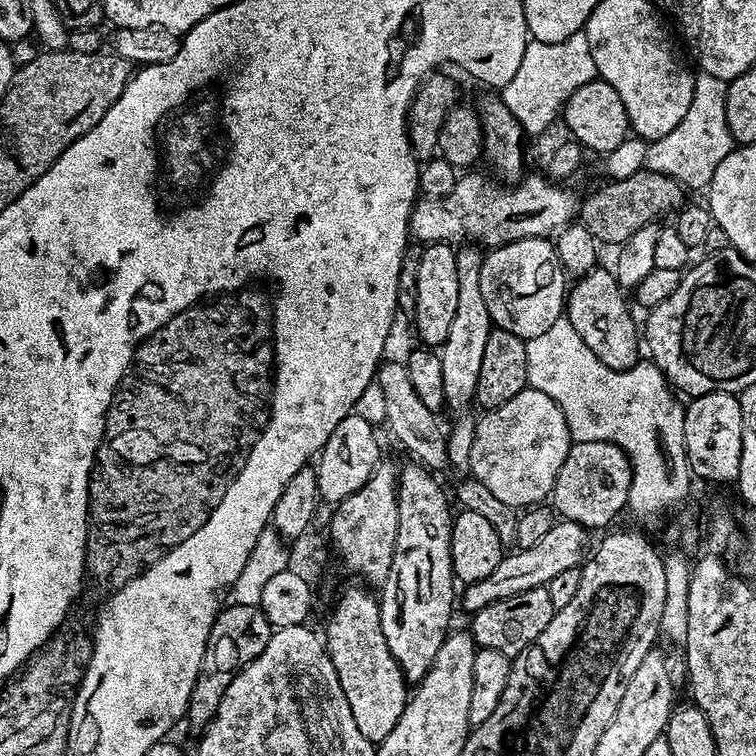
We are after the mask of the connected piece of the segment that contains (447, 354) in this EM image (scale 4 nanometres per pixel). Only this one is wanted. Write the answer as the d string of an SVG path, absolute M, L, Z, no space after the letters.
M460 246L456 248L458 262L458 310L454 310L454 322L450 326L450 334L446 334L446 342L439 349L442 362L442 390L447 411L460 414L476 398L478 386L478 370L482 370L482 354L486 354L486 338L492 333L493 323L486 310L486 298L482 298L482 266L485 253L476 246Z

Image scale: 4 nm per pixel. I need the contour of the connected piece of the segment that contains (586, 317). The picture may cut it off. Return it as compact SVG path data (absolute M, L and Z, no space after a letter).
M597 266L573 284L576 285L573 288L571 285L566 296L566 315L574 330L578 330L582 342L586 342L586 346L614 370L625 372L627 368L634 367L641 359L642 336L636 333L636 324L624 301L625 293L615 275L609 269L607 272L603 266Z

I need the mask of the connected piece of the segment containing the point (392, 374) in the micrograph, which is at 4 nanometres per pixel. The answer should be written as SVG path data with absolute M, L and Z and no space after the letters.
M381 363L377 369L376 382L384 392L386 403L385 425L393 436L412 454L419 463L430 470L447 467L447 437L444 430L438 428L437 415L423 405L413 383L410 382L408 367L405 363Z

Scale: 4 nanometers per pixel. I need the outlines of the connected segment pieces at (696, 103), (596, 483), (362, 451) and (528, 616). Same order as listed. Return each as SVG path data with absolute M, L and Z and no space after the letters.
M707 74L696 76L694 98L690 102L690 110L686 110L686 118L682 118L682 122L678 122L670 134L651 145L650 156L652 160L656 159L654 164L657 169L679 182L693 180L700 186L707 186L712 181L718 162L722 162L722 158L726 158L734 147L726 122L727 93L728 85L722 78Z
M575 442L566 454L566 462L562 462L562 470L558 470L558 478L552 487L550 504L557 513L560 512L565 521L575 521L588 530L593 528L607 529L612 519L628 508L628 491L632 485L632 463L628 455L614 442Z
M355 415L347 416L345 420L338 422L334 434L330 434L314 464L321 501L328 503L329 500L329 505L335 506L341 500L350 498L350 494L362 490L362 486L366 486L382 459L376 432L377 429L370 422Z
M538 587L525 592L513 591L510 596L494 598L473 611L472 628L470 635L480 648L498 650L510 658L524 651L536 641L538 634L546 630L548 623L552 621L553 606L547 587Z

